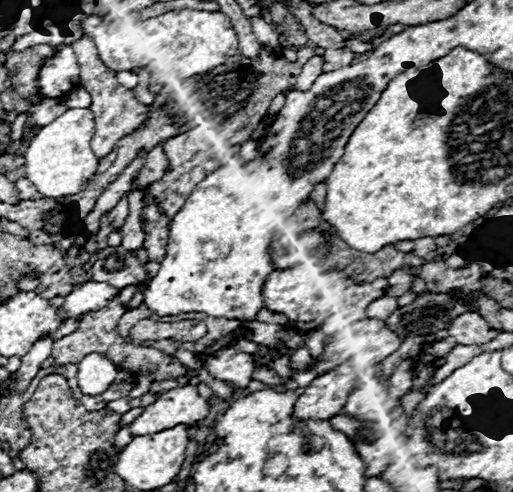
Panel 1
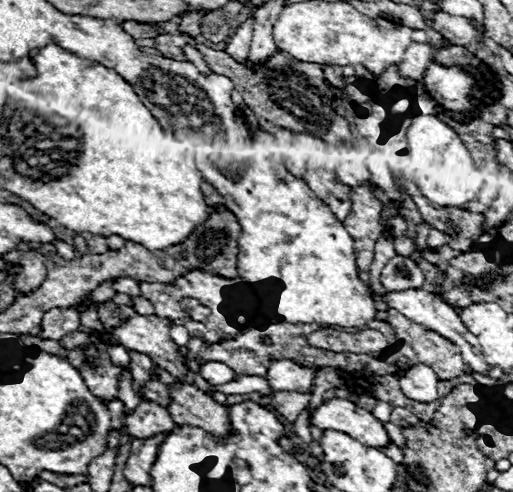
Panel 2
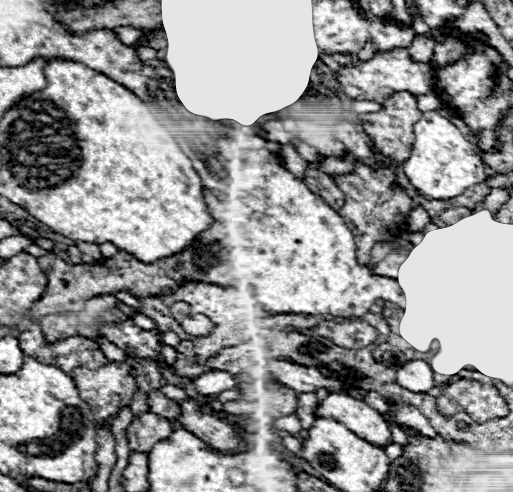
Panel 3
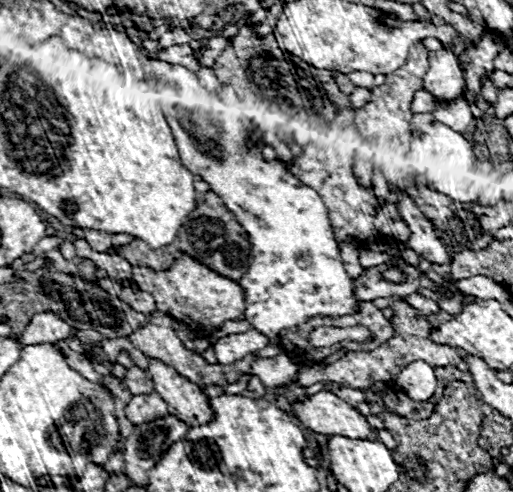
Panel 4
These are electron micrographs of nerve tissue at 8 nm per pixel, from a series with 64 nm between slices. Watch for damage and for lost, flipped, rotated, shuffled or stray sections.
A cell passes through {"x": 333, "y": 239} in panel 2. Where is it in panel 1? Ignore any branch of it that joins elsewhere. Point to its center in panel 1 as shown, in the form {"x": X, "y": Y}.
{"x": 216, "y": 258}

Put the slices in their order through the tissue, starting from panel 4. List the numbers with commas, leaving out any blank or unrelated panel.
4, 1, 2, 3

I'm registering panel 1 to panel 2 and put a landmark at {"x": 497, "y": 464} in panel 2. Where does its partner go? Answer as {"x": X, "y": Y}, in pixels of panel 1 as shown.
{"x": 15, "y": 456}

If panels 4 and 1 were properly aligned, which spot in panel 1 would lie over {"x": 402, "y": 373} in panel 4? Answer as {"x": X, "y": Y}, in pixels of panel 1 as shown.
{"x": 111, "y": 364}

